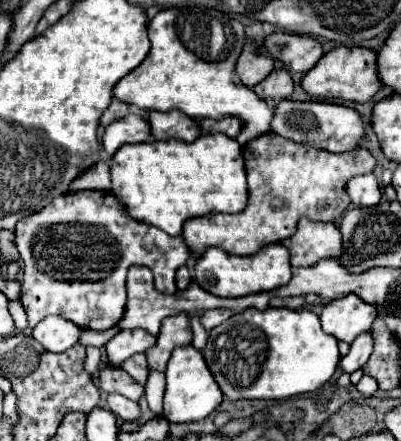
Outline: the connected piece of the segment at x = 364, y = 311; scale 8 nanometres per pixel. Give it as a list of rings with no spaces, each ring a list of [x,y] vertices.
[[[345,295],[327,303],[321,311],[323,331],[339,341],[353,343],[363,331],[371,329],[377,309],[371,303],[361,301],[357,295]]]

